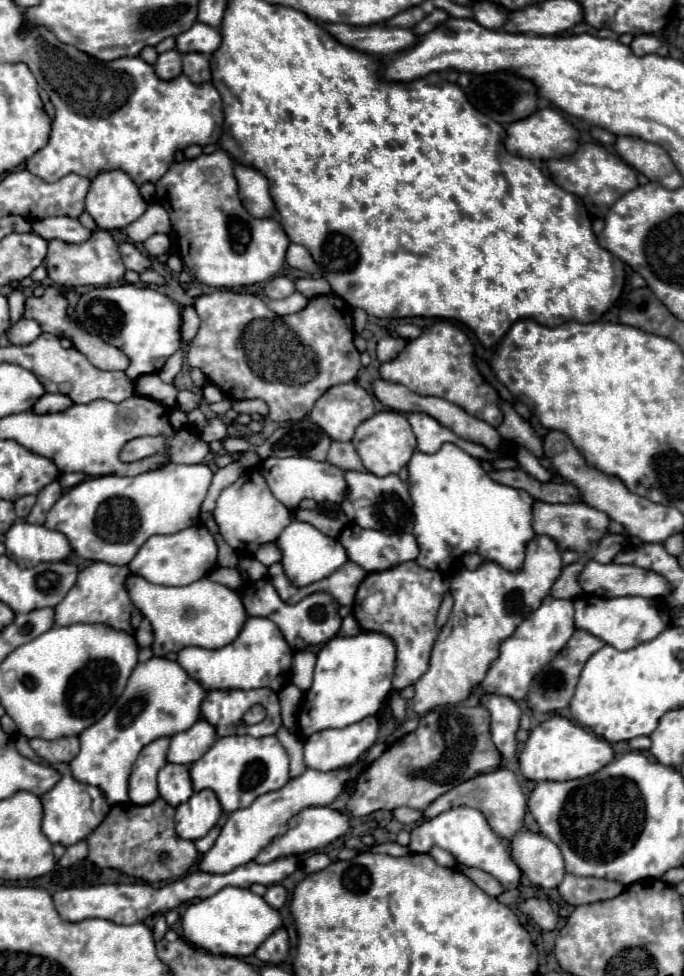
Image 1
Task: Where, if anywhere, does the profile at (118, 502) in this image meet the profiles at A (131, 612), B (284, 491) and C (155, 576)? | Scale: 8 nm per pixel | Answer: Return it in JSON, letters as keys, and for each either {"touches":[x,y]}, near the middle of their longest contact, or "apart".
{"A":{"touches":[110,563]},"B":"apart","C":{"touches":[160,534]}}

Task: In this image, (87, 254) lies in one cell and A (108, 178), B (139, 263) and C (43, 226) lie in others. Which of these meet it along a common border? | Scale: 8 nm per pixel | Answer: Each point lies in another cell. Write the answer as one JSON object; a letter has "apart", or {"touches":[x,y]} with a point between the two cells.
{"A":{"touches":[104,228]},"B":{"touches":[121,258]},"C":{"touches":[69,242]}}

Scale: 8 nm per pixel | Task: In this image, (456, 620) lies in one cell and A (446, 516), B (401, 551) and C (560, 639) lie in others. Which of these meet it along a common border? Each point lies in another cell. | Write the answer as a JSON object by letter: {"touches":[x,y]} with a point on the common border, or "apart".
{"A":{"touches":[507,568]},"B":"apart","C":{"touches":[509,636]}}

